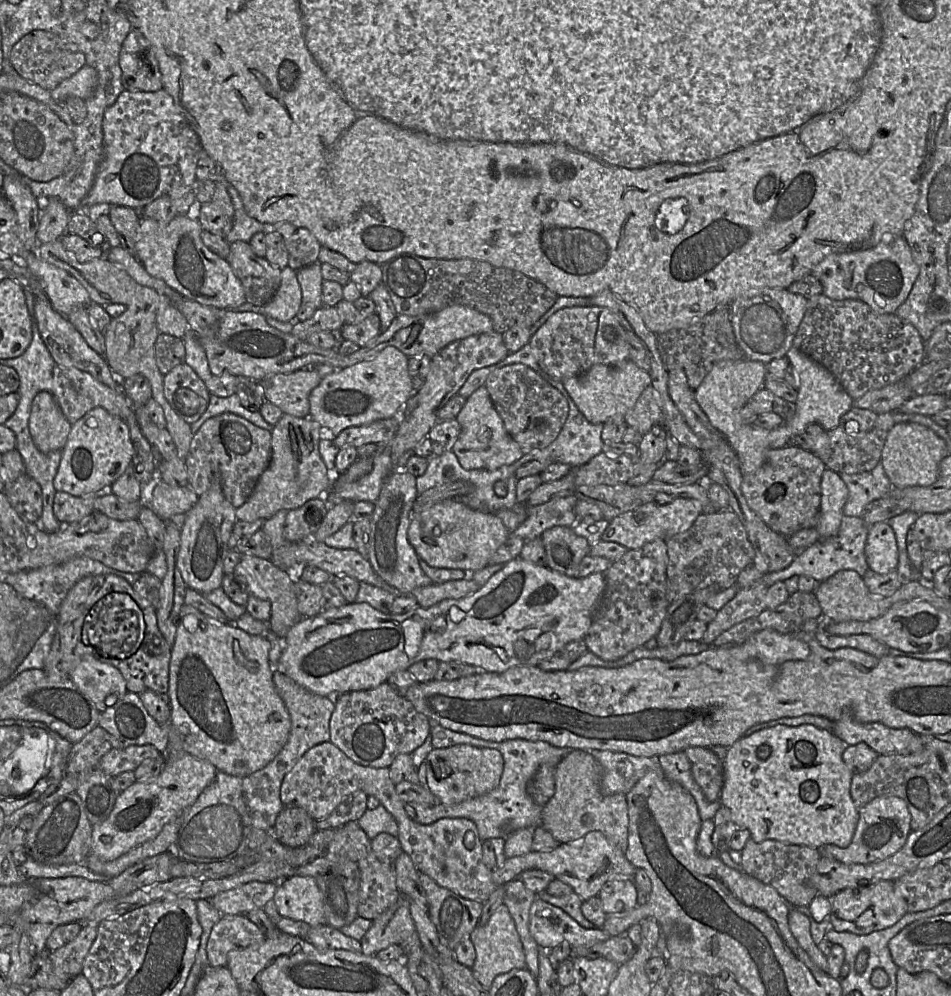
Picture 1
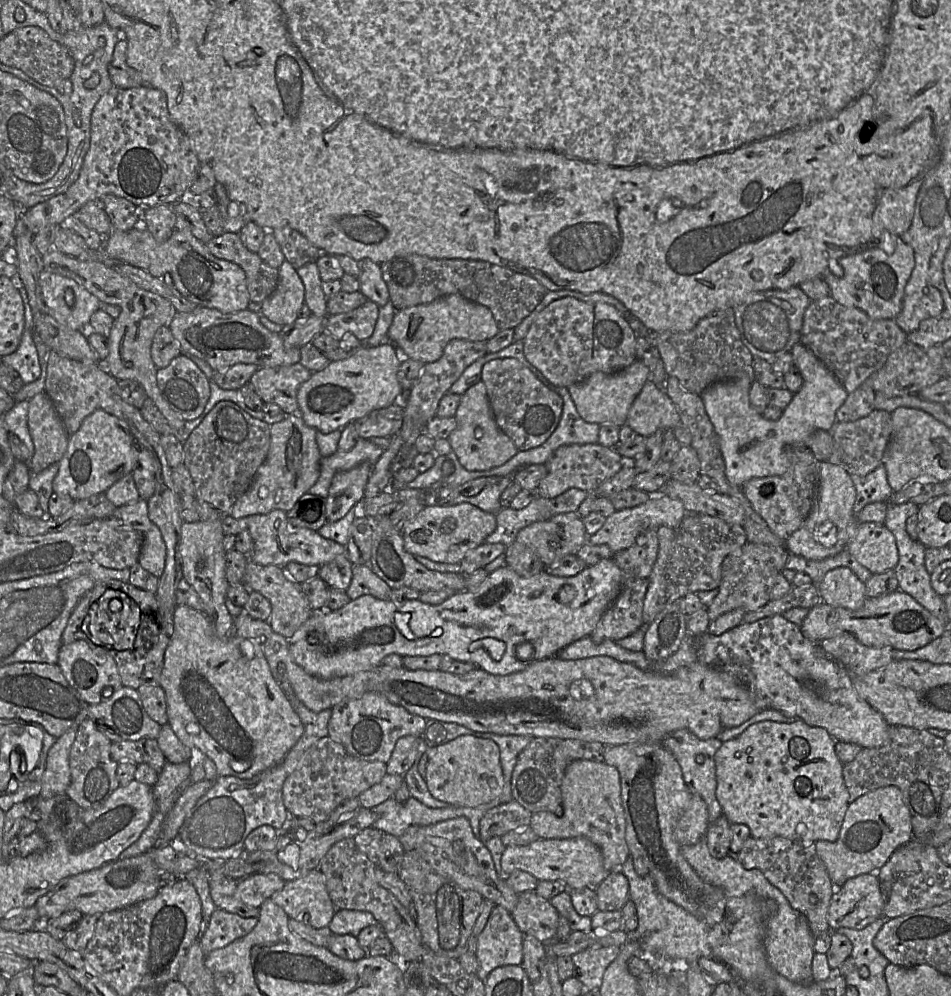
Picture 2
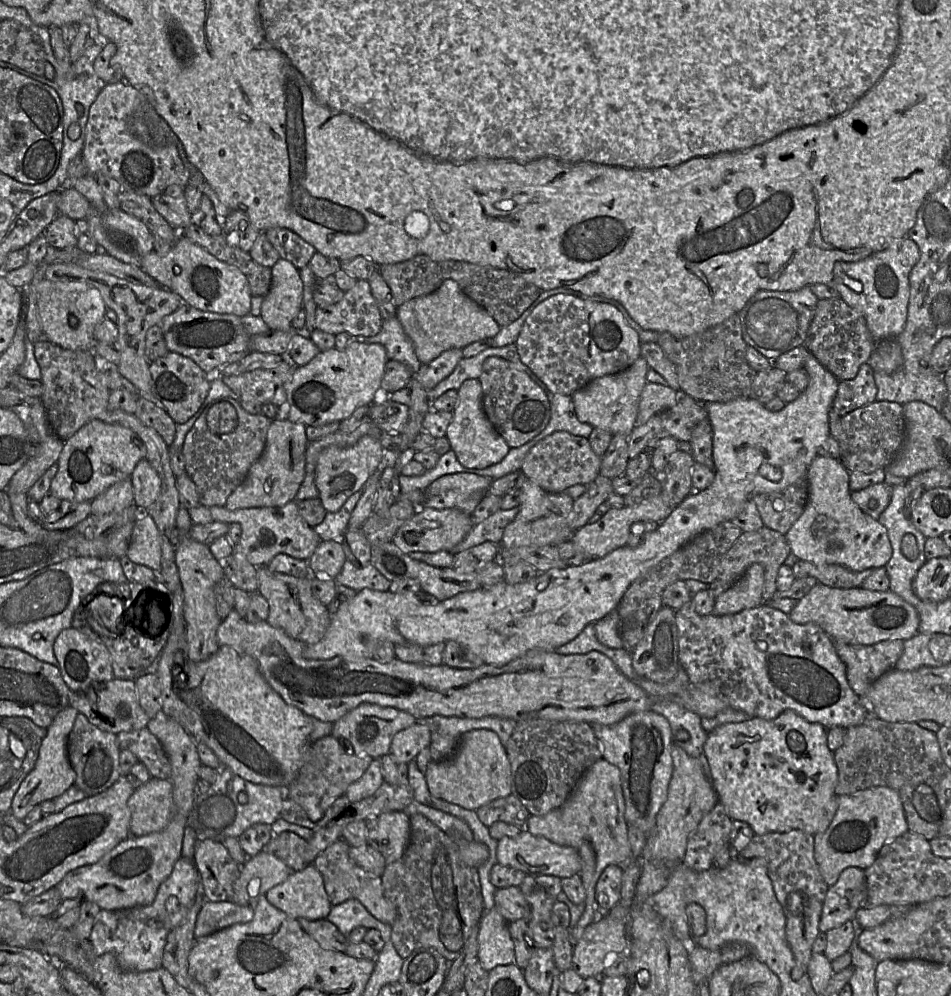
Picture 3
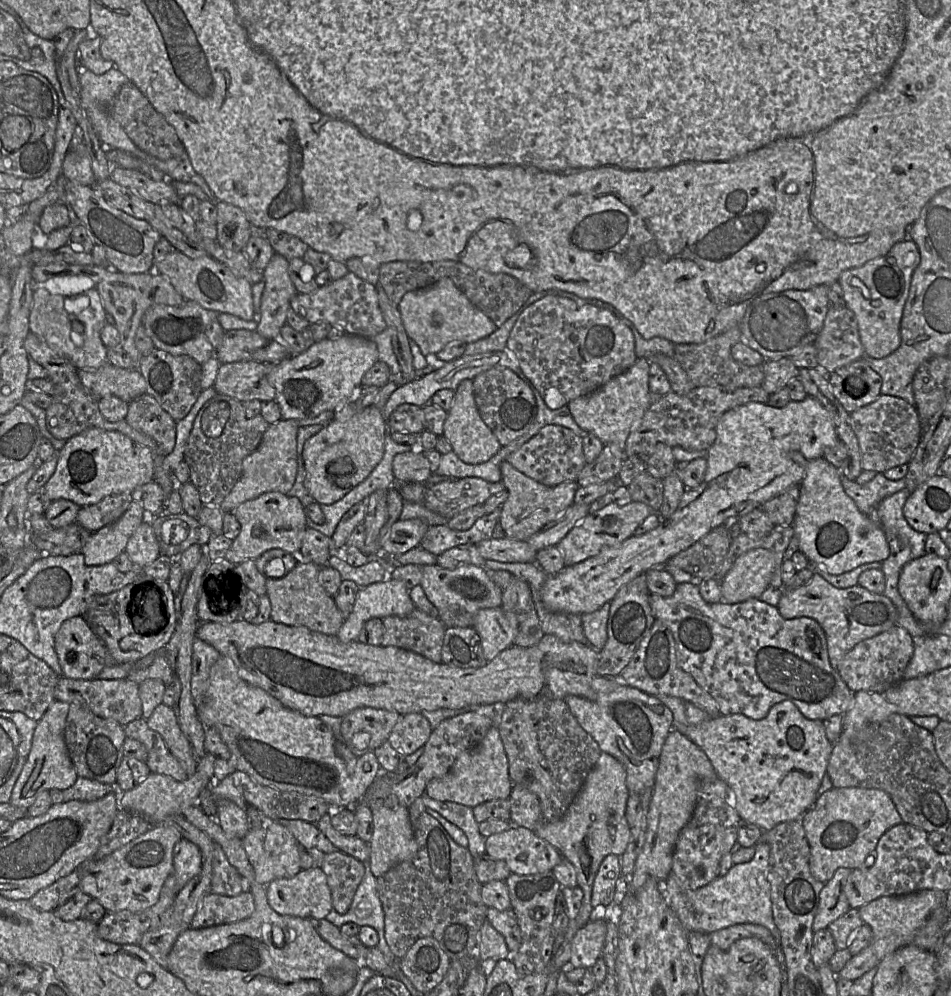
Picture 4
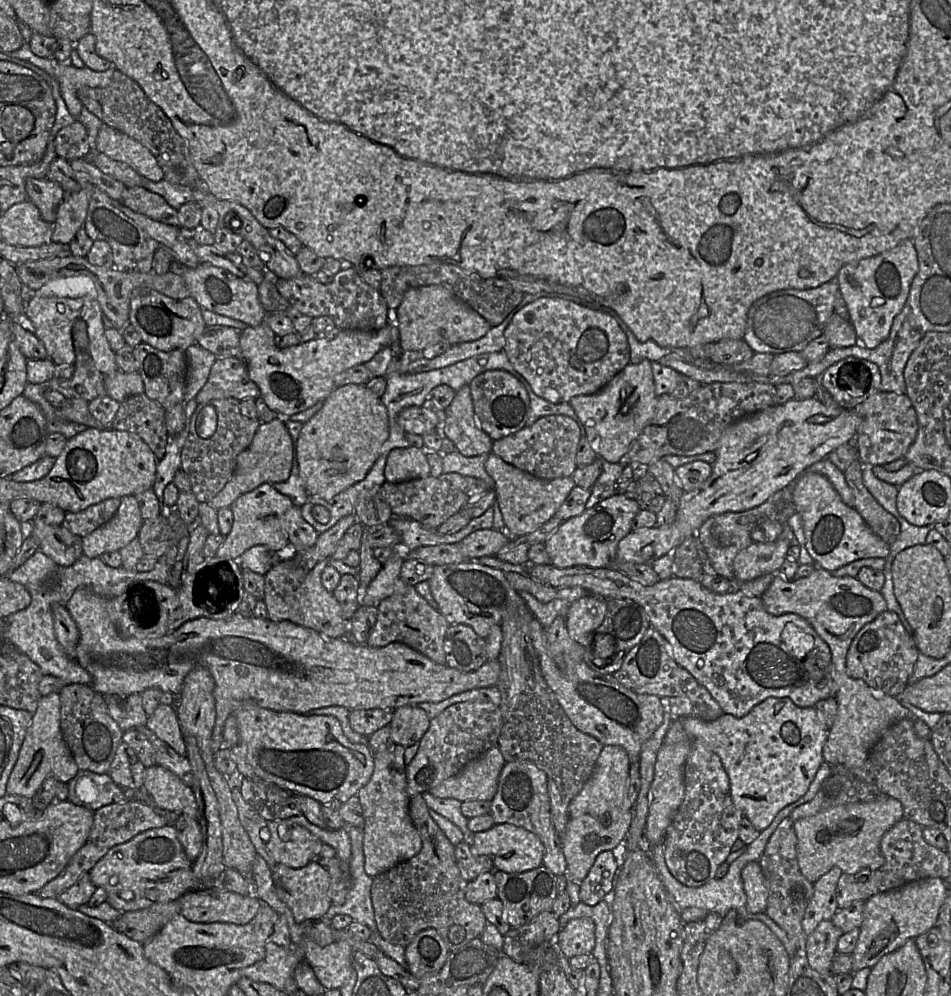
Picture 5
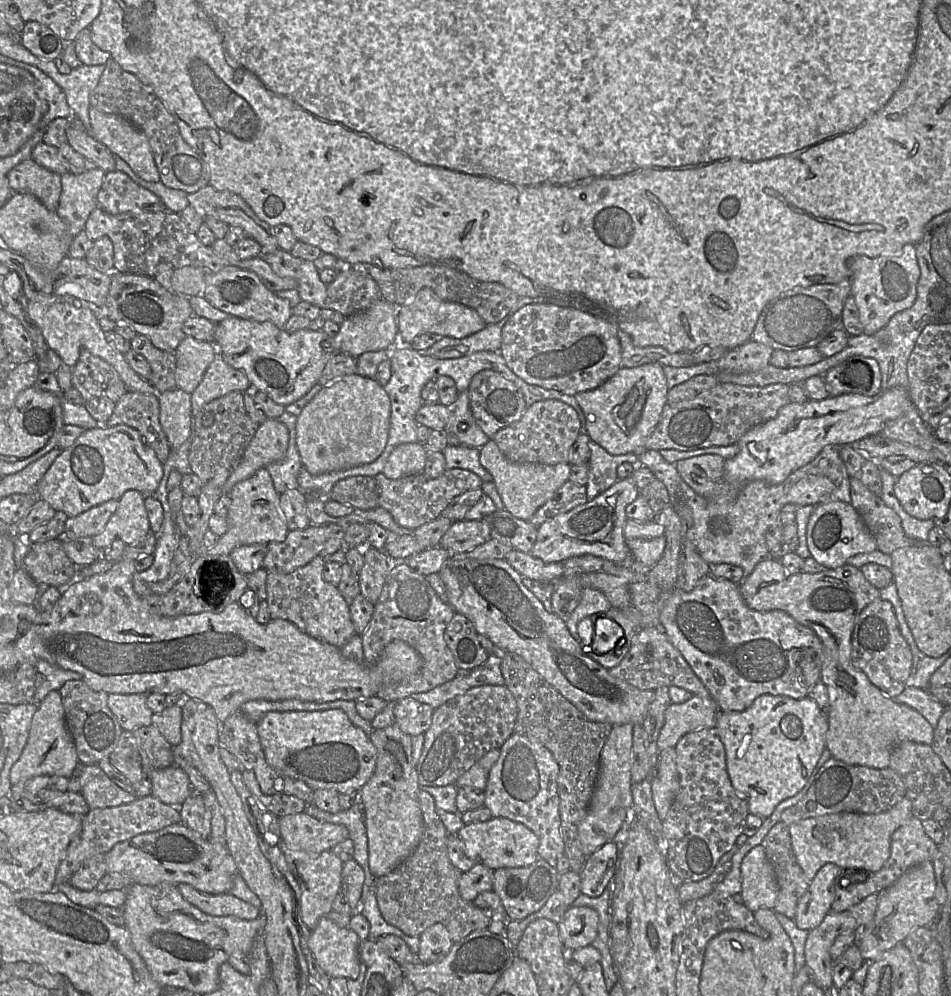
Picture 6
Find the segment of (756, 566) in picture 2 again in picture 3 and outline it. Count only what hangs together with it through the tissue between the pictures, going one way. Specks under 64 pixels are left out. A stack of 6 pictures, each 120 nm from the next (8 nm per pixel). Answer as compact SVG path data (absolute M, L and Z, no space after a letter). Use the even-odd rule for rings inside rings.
M763 526L754 532L743 532L732 547L723 555L718 575L709 584L709 590L717 598L738 581L749 566L758 563L764 568L763 603L769 602L777 591L778 570L790 553L791 549L786 536L775 530Z

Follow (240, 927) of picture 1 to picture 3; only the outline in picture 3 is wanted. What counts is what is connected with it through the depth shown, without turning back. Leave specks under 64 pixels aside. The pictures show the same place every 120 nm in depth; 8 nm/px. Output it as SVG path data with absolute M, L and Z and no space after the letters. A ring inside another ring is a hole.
M205 901L197 915L195 938L197 940L229 926L250 922L254 914L255 907L250 905L241 906L227 901Z

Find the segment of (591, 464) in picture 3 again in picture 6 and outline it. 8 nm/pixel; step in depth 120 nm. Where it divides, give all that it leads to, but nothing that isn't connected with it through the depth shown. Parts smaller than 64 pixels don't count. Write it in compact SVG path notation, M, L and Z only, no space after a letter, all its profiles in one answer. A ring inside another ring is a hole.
M547 399L527 406L517 422L500 429L491 439L511 461L555 465L568 463L570 449L579 434L576 411L560 400Z

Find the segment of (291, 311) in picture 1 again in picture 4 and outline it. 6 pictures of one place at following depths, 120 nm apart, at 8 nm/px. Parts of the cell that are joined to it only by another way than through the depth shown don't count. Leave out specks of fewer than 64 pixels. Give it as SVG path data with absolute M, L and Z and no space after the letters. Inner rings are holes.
M275 253L264 270L265 288L262 295L261 313L256 332L271 341L279 338L281 328L287 324L287 313L291 299L298 294L290 276L289 260L283 255Z

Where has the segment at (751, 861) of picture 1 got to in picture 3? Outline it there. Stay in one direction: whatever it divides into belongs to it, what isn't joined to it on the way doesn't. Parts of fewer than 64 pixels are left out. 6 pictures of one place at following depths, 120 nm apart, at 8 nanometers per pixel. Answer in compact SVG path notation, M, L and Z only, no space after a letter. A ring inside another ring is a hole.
M801 830L764 835L754 834L750 843L740 851L740 855L746 859L760 857L767 861L767 874L784 912L786 939L796 961L791 977L793 980L799 980L805 972L808 972L813 954L812 946L820 933L819 923L829 888L815 861L814 836Z

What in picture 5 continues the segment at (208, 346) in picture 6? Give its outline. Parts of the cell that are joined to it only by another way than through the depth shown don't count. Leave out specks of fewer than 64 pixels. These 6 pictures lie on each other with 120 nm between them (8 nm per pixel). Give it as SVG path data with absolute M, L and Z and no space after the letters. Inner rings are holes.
M198 344L189 346L185 350L187 361L186 386L184 402L192 400L207 382L211 367L217 357Z

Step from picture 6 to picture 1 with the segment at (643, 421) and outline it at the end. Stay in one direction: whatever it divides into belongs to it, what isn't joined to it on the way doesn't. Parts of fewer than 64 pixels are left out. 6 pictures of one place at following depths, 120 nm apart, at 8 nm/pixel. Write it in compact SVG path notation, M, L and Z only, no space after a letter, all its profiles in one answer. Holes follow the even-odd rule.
M631 359L615 365L595 364L587 371L562 380L579 411L592 424L622 421L643 390L651 384L650 373Z

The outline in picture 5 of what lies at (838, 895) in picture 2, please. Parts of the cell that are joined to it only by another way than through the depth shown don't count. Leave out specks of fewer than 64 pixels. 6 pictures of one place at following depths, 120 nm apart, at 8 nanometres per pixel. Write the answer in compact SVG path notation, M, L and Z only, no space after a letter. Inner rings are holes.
M833 867L813 883L813 896L802 919L802 927L807 935L812 934L820 922L832 920L839 910L836 888L842 873L839 867Z

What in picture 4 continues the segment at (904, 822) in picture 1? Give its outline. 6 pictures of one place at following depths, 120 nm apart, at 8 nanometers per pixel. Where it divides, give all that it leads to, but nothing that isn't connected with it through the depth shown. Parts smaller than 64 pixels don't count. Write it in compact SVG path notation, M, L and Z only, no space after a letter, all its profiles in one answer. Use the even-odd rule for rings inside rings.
M833 787L819 795L813 807L801 818L810 847L812 876L825 884L838 868L864 868L865 860L874 855L880 837L901 822L891 797L880 789Z

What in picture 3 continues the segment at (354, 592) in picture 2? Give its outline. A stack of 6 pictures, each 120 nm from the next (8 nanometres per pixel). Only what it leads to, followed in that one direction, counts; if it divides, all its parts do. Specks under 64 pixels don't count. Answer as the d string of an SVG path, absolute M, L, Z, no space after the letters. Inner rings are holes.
M346 560L340 573L335 577L336 584L347 586L356 592L369 588L377 591L389 591L390 581L370 562L365 567L356 568Z

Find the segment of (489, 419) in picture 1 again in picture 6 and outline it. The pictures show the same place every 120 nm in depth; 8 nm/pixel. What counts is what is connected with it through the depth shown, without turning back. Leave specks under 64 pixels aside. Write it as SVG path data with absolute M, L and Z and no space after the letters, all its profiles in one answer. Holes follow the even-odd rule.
M468 390L459 393L457 400L450 409L451 415L444 429L448 433L457 435L461 445L481 448L489 441L490 438L475 421Z

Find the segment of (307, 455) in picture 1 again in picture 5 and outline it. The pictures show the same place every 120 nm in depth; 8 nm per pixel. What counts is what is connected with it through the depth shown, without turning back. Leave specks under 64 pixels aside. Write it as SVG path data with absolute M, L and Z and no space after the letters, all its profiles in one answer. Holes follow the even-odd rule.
M283 417L275 418L270 422L262 422L251 444L238 455L233 475L210 502L211 507L215 510L231 507L239 496L254 490L261 484L269 483L272 485L286 481L291 473L292 458L292 438Z

